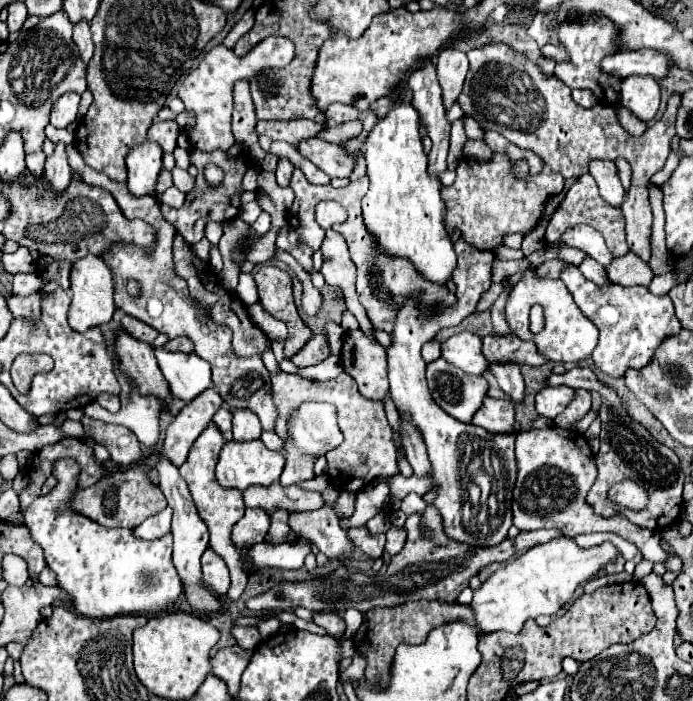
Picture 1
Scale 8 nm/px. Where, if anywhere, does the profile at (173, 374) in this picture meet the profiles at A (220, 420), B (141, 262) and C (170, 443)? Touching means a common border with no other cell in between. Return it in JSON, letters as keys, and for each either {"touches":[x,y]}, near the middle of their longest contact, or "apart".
{"A":"apart","B":{"touches":[208,364]},"C":{"touches":[199,394]}}

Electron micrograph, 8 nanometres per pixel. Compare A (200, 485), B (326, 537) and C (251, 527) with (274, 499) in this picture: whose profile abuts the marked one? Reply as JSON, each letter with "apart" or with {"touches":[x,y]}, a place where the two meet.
{"A":{"touches":[243,499]},"B":{"touches":[307,510]},"C":{"touches":[259,507]}}

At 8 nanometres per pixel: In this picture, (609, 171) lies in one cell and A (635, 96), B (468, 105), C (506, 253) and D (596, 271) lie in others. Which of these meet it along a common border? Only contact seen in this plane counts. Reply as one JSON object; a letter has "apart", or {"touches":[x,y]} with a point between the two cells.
{"A":"apart","B":{"touches":[598,159]},"C":"apart","D":"apart"}

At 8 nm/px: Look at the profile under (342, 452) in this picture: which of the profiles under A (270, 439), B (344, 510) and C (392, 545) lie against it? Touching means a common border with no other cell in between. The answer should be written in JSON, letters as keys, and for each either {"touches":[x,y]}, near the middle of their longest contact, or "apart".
{"A":{"touches":[277,434]},"B":{"touches":[348,490]},"C":"apart"}

